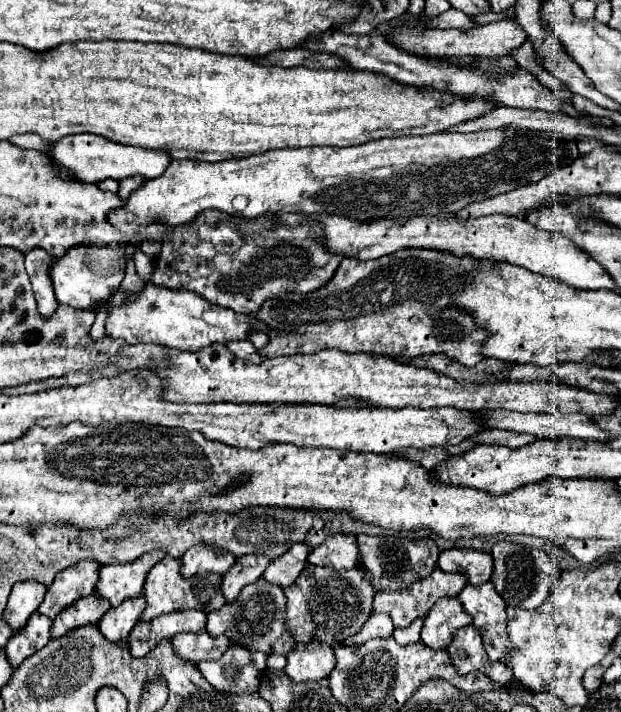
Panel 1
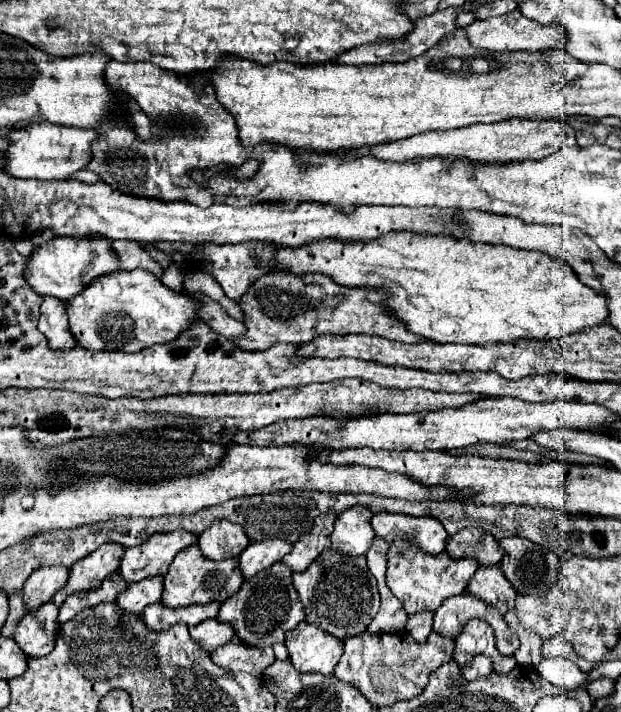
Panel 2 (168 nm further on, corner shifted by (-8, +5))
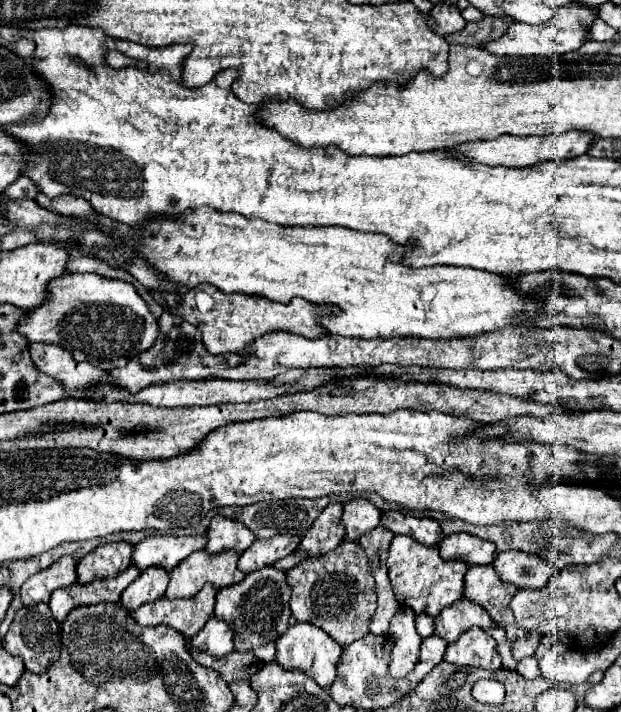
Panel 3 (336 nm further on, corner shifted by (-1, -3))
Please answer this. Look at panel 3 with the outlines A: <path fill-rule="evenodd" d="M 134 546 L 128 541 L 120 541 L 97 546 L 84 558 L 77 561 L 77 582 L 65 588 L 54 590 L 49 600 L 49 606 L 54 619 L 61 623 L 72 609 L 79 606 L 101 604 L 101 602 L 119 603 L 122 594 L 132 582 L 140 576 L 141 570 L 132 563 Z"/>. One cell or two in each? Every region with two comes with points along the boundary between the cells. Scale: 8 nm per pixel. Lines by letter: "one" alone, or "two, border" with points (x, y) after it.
A: two, border (132, 565), (130, 564), (111, 577), (93, 579), (88, 583), (76, 582)

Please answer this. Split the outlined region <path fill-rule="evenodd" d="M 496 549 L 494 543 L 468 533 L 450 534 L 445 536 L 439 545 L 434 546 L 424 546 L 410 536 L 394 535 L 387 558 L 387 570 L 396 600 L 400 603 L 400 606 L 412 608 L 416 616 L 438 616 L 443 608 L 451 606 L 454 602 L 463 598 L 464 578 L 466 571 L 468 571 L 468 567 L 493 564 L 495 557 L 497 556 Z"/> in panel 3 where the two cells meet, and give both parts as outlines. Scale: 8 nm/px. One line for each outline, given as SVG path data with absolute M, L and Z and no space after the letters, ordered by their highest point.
M453 533L445 536L439 544L444 560L460 560L469 566L493 564L497 556L494 543L468 533Z
M394 535L387 558L389 580L400 606L407 606L417 615L438 616L443 608L463 598L464 578L468 566L460 560L444 560L439 545L424 546L406 535Z

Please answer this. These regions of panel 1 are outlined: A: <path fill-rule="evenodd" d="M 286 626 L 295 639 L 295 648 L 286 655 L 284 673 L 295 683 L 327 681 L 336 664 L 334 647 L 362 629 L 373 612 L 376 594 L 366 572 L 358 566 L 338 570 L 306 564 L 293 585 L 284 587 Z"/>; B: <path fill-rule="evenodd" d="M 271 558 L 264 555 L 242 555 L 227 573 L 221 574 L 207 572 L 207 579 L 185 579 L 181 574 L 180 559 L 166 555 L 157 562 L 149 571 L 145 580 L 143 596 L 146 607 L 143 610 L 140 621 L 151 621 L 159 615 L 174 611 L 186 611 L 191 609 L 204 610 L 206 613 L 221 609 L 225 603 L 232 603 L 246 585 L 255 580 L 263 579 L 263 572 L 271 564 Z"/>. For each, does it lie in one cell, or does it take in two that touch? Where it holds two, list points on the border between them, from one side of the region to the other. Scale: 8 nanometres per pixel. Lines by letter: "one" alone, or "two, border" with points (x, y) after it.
A: two, border (296, 642), (306, 643), (310, 640), (318, 640), (326, 642), (333, 647)
B: two, border (222, 576), (220, 582), (221, 594), (228, 601)

